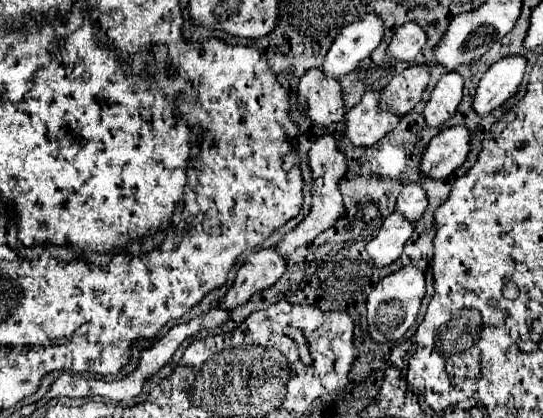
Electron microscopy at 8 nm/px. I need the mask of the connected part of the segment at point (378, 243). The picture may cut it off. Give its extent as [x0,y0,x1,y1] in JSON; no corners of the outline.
[365,212,413,268]

